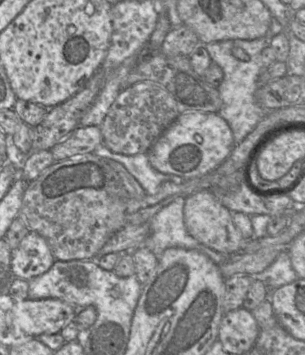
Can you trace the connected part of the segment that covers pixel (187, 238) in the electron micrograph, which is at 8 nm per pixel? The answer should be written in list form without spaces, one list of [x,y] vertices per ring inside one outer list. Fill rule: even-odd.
[[[179,197],[177,199],[175,199],[174,201],[172,201],[170,204],[168,204],[167,206],[163,207],[160,211],[158,211],[150,220],[150,228],[151,228],[151,232],[149,234],[149,236],[147,237],[147,239],[144,241],[144,246],[146,246],[151,252],[153,252],[157,257],[158,257],[158,262],[159,262],[159,257],[162,255],[162,253],[168,249],[168,248],[183,248],[183,249],[187,249],[187,250],[197,250],[203,254],[205,254],[207,257],[209,257],[215,264],[220,265],[222,263],[224,263],[230,254],[225,254],[216,250],[213,250],[203,244],[201,244],[200,242],[198,242],[196,239],[194,239],[187,231],[186,226],[185,226],[185,222],[184,222],[184,205],[185,205],[185,198]]]

